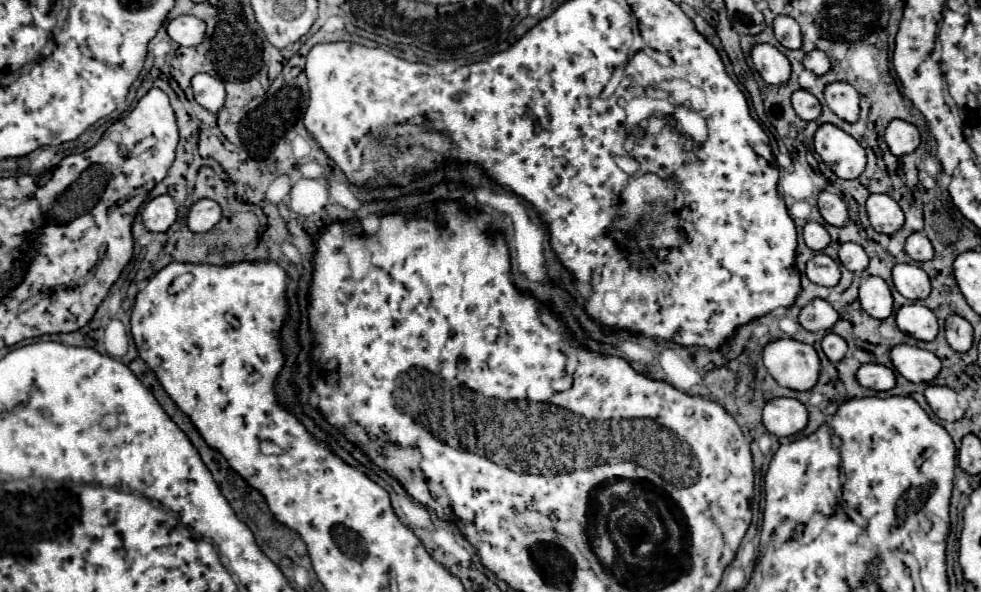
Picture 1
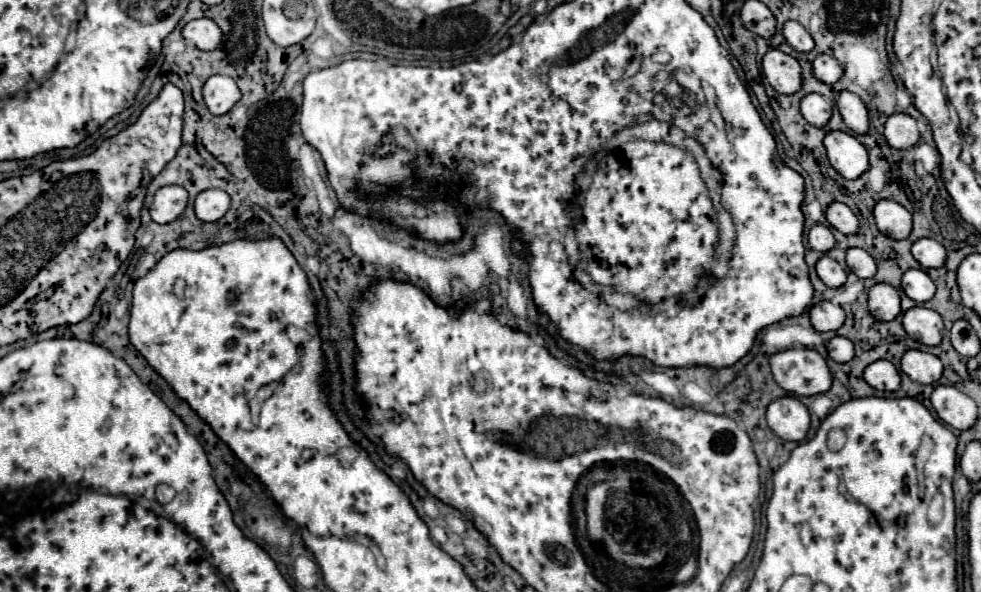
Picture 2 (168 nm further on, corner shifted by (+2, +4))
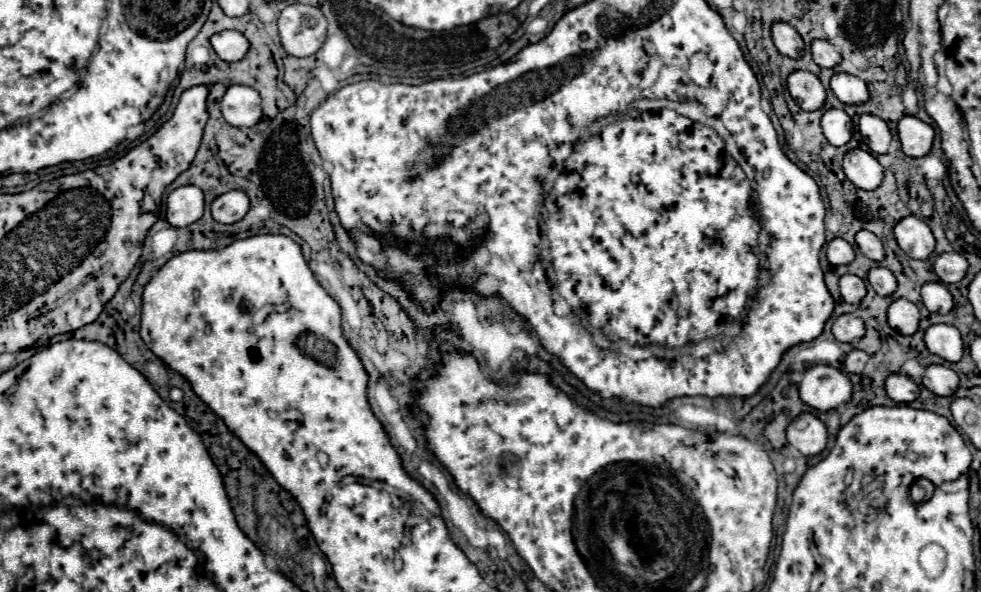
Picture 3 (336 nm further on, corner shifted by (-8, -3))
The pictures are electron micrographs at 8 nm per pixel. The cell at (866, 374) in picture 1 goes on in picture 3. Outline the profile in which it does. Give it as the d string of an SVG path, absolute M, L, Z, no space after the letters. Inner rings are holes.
M894 373L886 379L886 393L896 403L912 403L914 399L918 399L920 387L914 381L910 381L906 375Z

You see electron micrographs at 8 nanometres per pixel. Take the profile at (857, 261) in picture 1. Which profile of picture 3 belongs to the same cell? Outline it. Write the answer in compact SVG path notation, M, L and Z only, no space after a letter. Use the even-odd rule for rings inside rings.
M884 267L872 269L868 275L868 281L880 297L890 297L896 291L896 277Z

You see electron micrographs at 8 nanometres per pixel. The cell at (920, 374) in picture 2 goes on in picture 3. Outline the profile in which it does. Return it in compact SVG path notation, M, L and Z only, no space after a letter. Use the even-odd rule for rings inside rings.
M930 365L922 377L922 385L938 397L950 397L958 389L958 375L946 365Z

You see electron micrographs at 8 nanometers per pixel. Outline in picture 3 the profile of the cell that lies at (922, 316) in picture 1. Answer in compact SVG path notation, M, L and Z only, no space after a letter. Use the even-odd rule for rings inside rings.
M932 325L926 331L924 341L930 353L950 363L958 363L964 355L964 343L960 339L960 331L952 325Z

